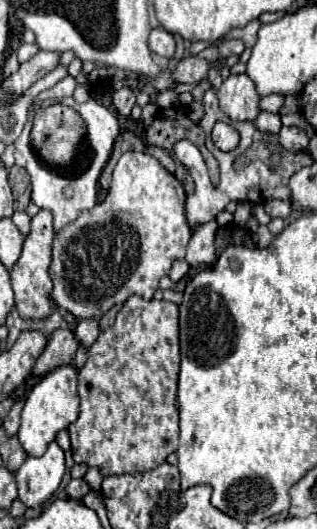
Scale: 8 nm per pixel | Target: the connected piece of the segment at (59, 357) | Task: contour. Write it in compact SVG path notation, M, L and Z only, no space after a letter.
M69 328L55 330L49 336L49 342L47 342L45 352L35 362L35 368L31 372L29 384L37 382L37 378L41 378L41 374L47 374L49 370L53 370L53 366L63 366L65 362L71 364L77 346L79 346L79 342L77 342L73 330L69 330Z

